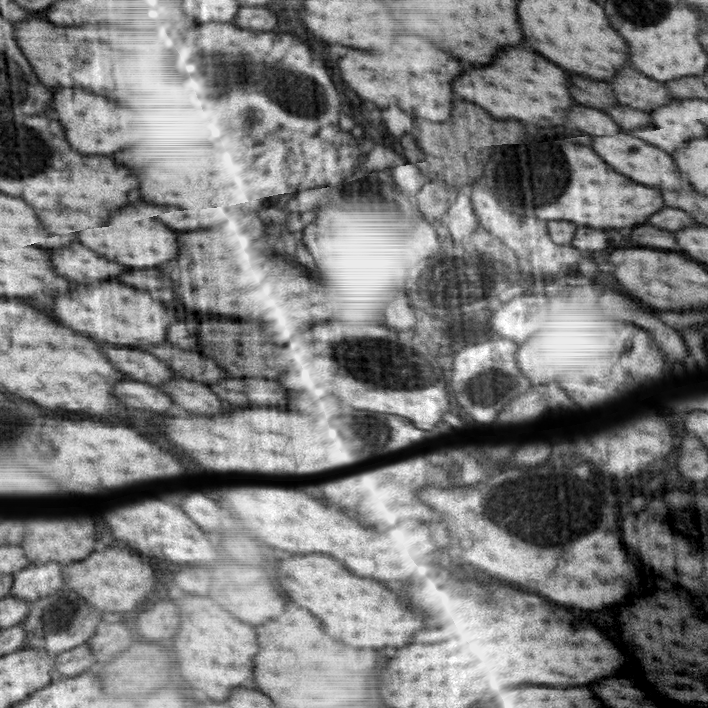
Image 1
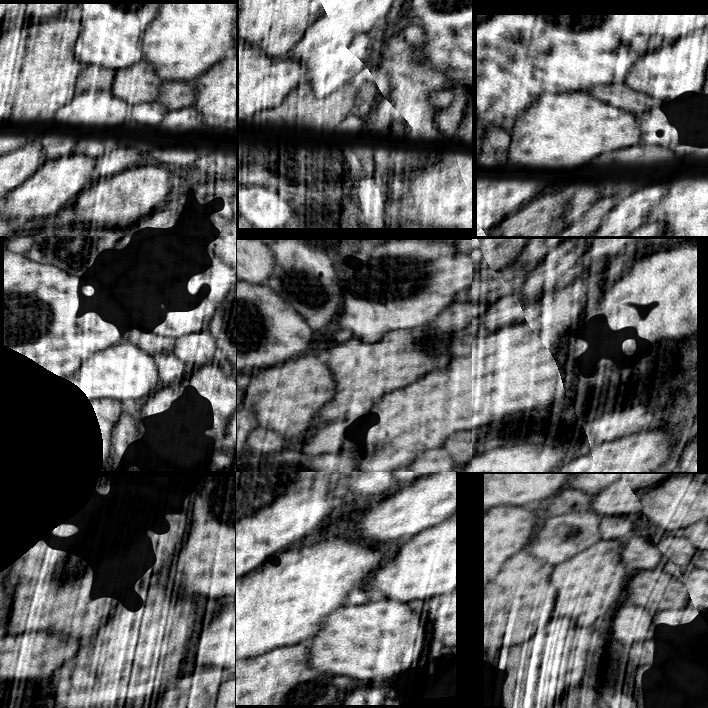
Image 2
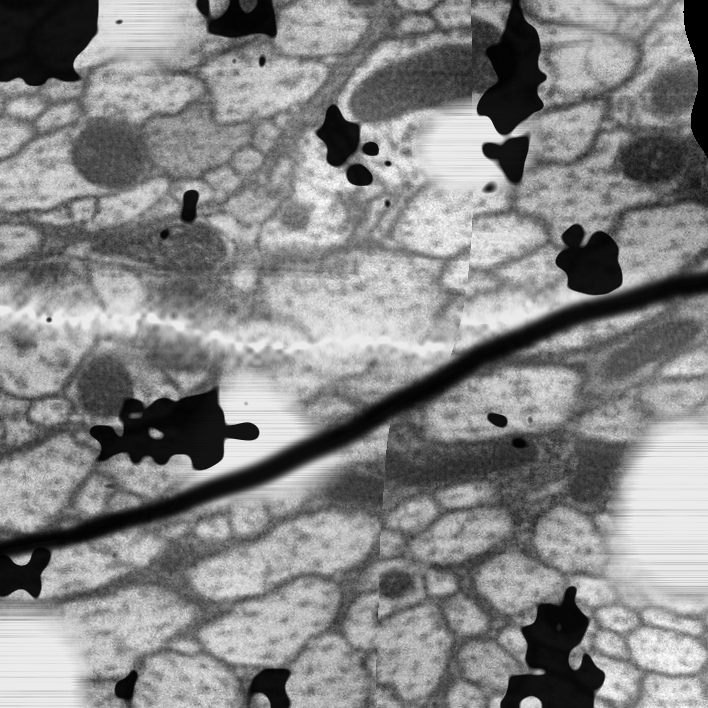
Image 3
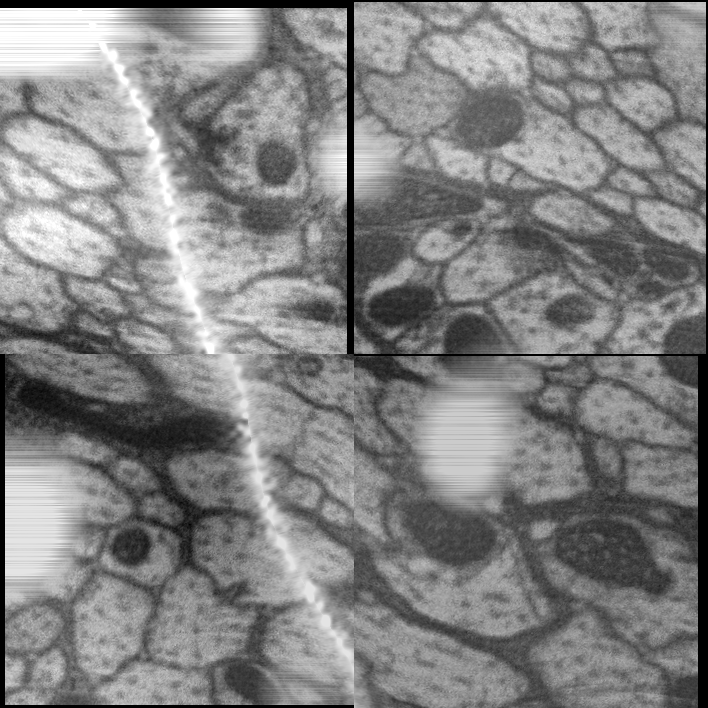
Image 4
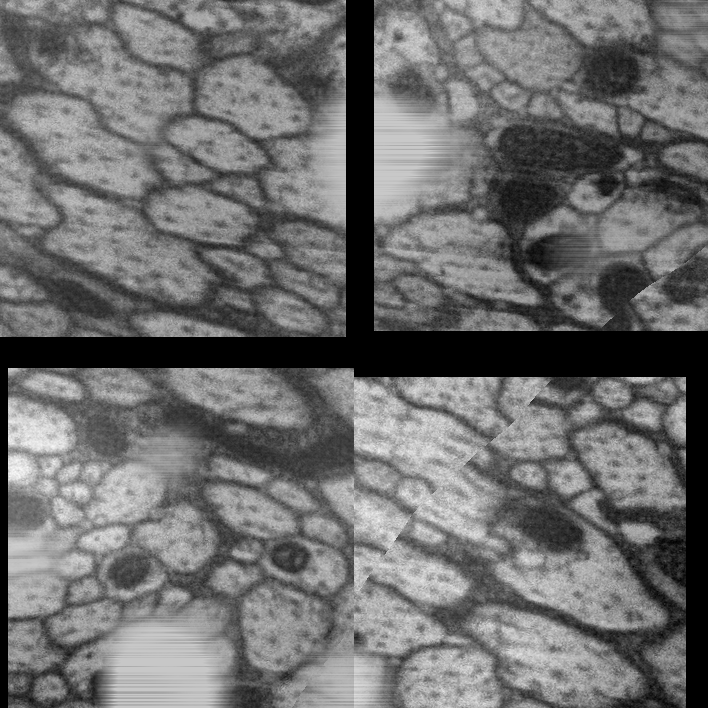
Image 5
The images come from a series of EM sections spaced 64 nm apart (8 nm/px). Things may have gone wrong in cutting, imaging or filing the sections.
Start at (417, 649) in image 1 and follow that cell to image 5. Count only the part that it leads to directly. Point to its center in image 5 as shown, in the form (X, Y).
(452, 685)

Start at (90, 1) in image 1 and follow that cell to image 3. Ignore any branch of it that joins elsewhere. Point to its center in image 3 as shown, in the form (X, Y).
(558, 0)

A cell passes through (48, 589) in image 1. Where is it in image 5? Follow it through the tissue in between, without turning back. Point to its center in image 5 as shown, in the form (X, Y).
(101, 541)

